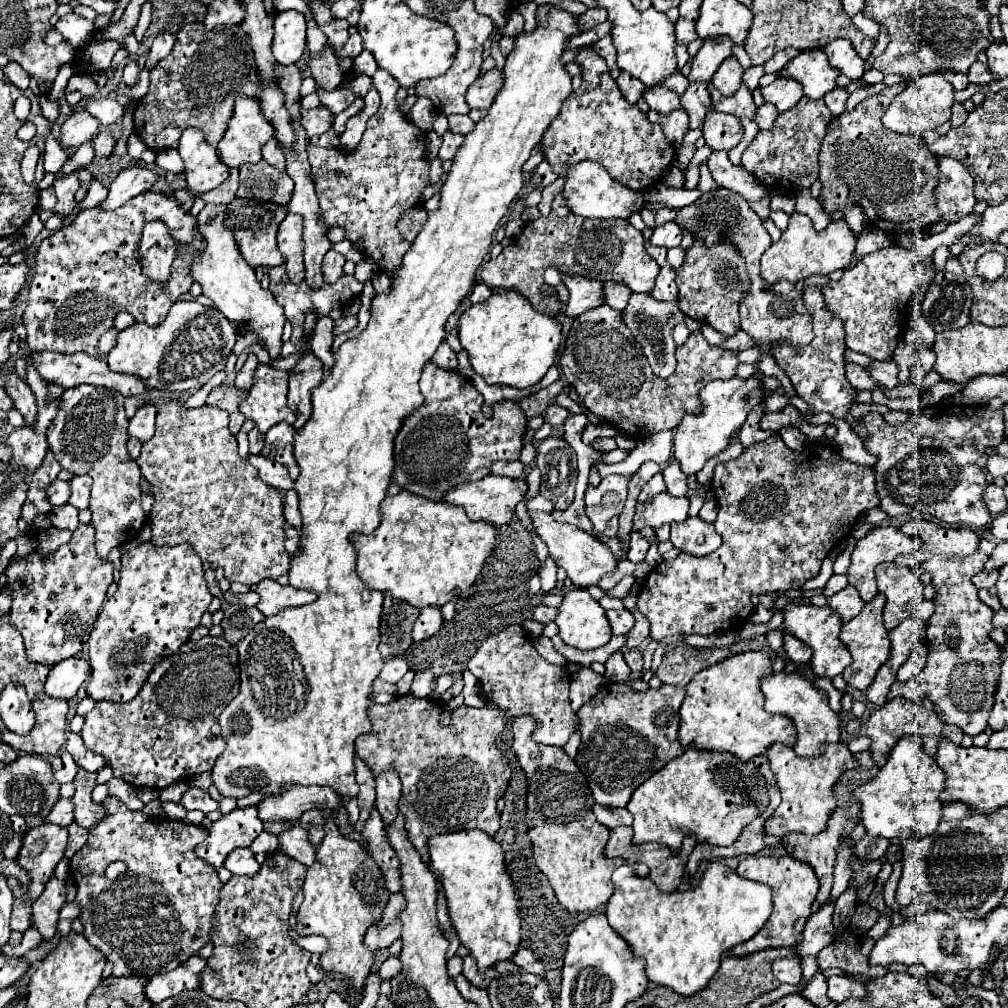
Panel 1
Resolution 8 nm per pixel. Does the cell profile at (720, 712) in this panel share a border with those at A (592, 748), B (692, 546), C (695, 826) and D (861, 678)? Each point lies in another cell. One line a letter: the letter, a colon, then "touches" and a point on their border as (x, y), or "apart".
A: touches (679, 720)
B: apart
C: touches (718, 752)
D: apart

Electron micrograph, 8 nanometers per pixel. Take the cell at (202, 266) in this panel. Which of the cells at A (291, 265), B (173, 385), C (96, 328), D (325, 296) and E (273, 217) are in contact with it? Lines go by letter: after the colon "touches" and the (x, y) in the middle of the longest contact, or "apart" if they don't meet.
A: apart
B: touches (225, 317)
C: touches (190, 263)
D: touches (278, 303)
E: touches (235, 240)

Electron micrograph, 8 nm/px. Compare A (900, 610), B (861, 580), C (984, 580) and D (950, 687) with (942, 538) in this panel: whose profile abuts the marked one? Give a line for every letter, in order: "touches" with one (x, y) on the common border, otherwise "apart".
A: touches (904, 565)
B: touches (912, 536)
C: apart
D: touches (946, 556)

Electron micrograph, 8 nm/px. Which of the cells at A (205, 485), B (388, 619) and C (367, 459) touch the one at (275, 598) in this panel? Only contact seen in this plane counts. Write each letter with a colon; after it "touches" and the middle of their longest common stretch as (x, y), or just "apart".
A: touches (272, 579)
B: apart
C: touches (296, 605)

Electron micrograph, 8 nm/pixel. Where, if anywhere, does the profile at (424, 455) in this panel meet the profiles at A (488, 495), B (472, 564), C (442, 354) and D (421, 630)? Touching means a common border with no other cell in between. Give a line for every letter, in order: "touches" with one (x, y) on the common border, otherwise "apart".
A: touches (465, 482)
B: touches (422, 496)
C: touches (442, 367)
D: apart

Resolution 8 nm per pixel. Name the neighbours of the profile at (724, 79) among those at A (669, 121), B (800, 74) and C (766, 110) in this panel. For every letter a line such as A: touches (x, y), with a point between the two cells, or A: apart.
A: apart
B: apart
C: apart

